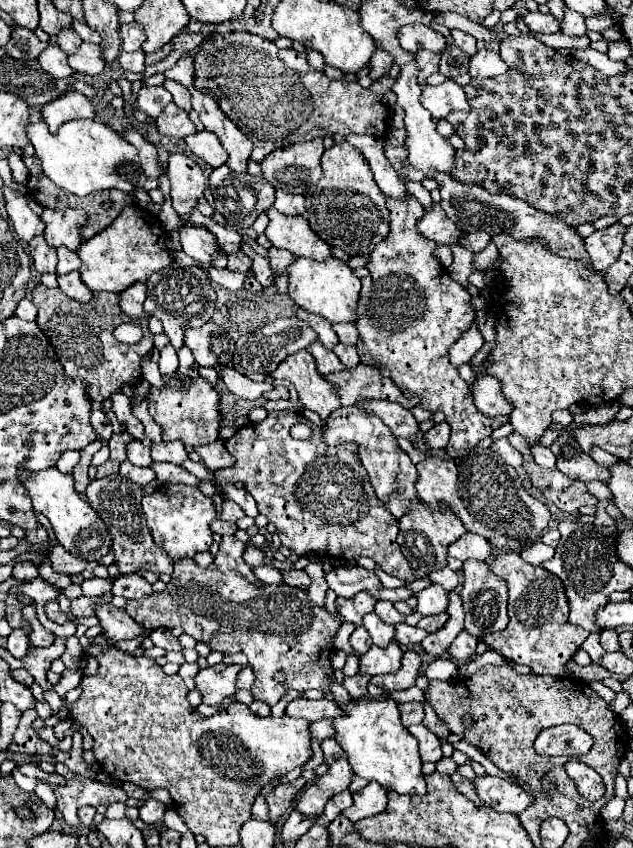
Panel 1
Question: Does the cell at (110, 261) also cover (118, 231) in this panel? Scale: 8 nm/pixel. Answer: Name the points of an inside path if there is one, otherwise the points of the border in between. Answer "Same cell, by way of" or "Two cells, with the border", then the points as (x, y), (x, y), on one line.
Same cell, by way of (107, 260)

